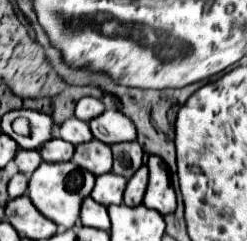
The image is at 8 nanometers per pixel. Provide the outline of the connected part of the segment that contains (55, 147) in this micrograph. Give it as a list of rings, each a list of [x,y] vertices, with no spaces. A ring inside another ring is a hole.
[[[51,139],[47,141],[39,153],[43,157],[43,161],[51,161],[51,163],[59,163],[59,161],[71,161],[75,147],[63,139]]]

